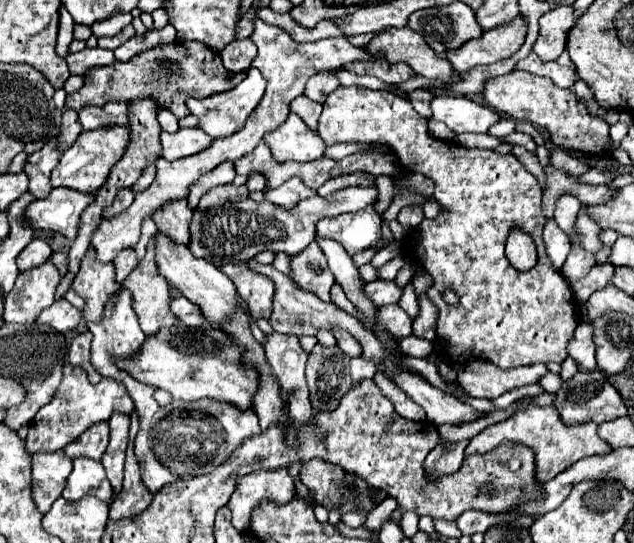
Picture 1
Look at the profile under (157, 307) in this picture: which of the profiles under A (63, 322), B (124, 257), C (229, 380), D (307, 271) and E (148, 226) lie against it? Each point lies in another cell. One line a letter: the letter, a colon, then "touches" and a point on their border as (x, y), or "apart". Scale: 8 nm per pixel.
A: apart
B: touches (131, 270)
C: touches (161, 328)
D: apart
E: touches (145, 250)

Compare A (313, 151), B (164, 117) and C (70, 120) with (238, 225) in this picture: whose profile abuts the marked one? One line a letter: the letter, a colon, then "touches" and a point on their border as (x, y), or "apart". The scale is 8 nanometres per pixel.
A: apart
B: apart
C: apart

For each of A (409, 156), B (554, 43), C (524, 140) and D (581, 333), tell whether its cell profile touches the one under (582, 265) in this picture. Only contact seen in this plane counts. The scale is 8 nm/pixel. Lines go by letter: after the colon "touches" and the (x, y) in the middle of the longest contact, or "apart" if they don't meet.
A: touches (563, 276)
B: apart
C: apart
D: apart

